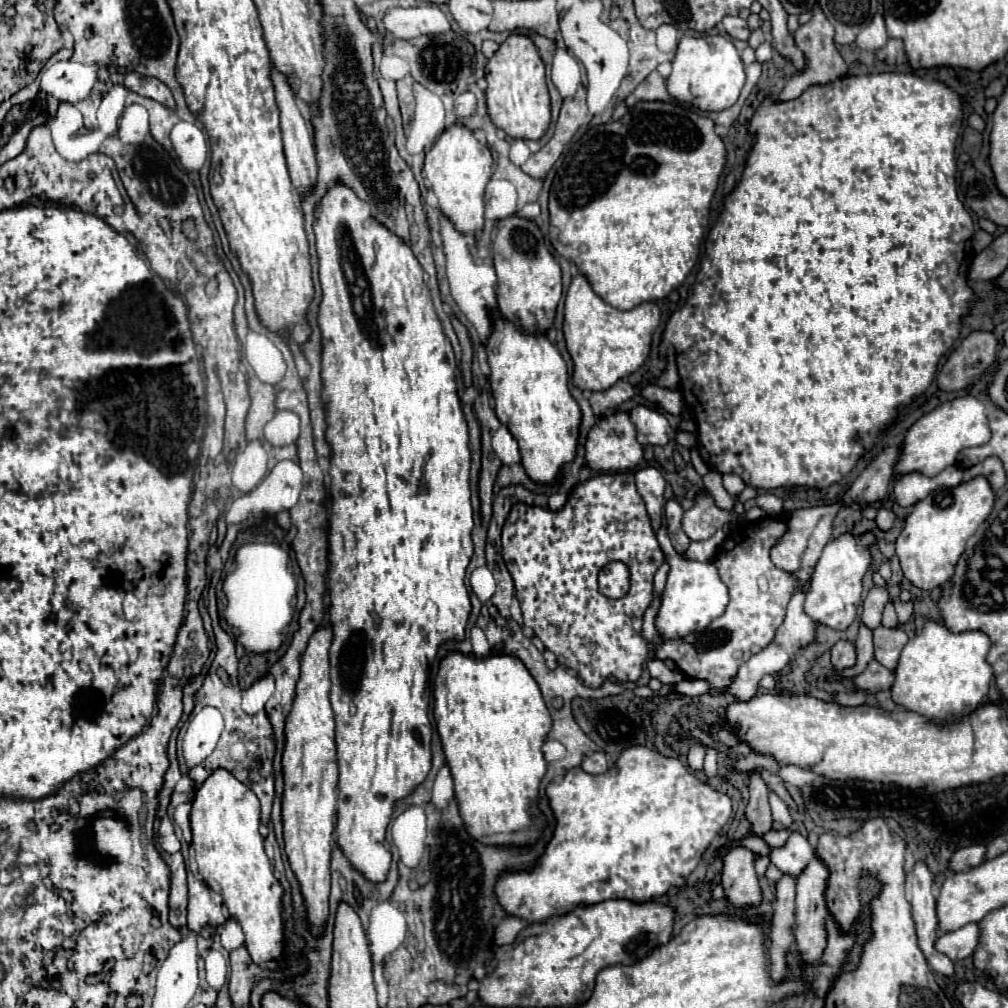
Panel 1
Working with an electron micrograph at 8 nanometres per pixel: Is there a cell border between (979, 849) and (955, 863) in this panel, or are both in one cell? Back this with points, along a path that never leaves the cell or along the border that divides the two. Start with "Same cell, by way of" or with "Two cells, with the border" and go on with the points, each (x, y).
Same cell, by way of (967, 851)

